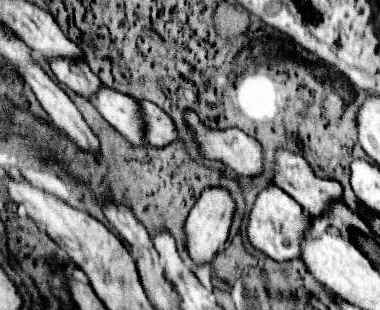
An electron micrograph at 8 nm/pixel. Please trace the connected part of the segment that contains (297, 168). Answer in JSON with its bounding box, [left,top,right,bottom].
[276,149,342,213]

